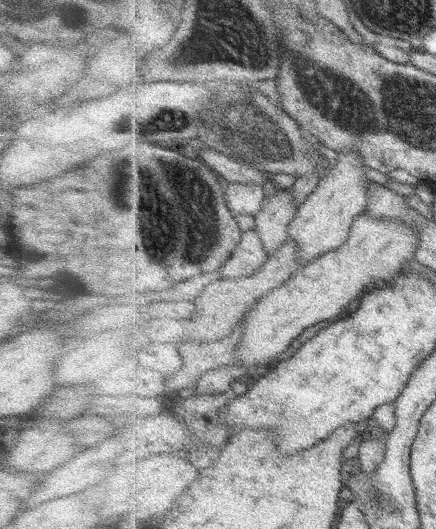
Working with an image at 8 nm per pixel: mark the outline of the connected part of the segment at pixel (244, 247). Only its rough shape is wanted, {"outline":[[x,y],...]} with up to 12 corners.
{"outline":[[258,230],[242,241],[224,265],[226,277],[248,277],[270,256]]}

